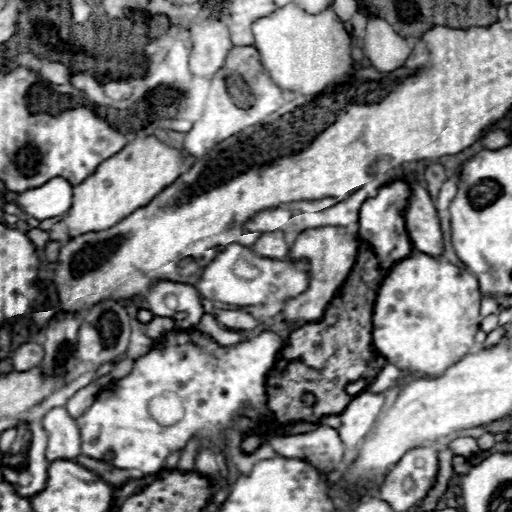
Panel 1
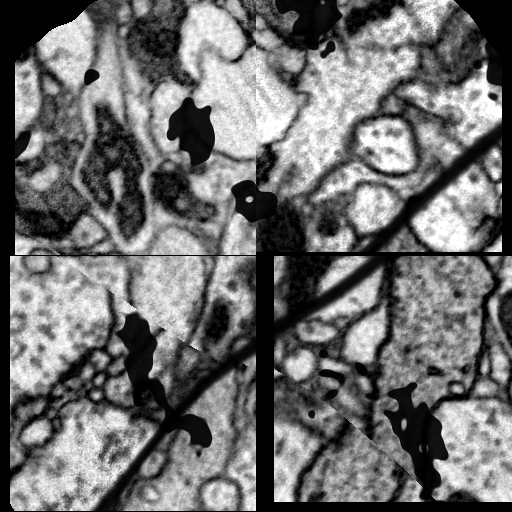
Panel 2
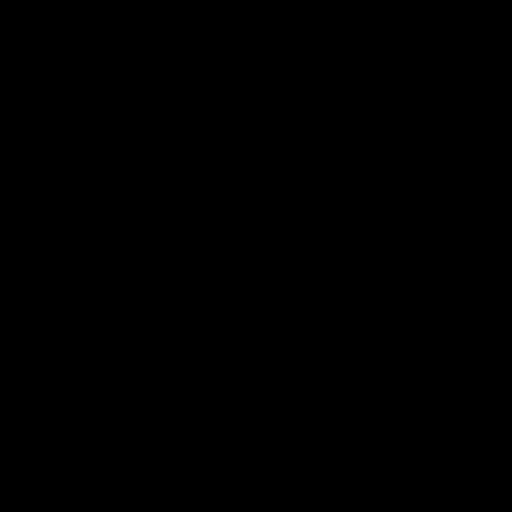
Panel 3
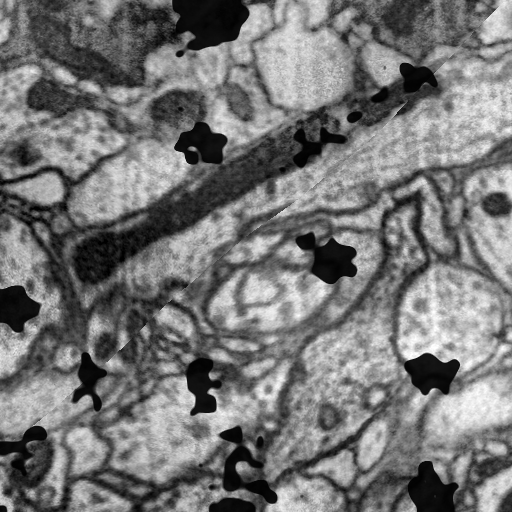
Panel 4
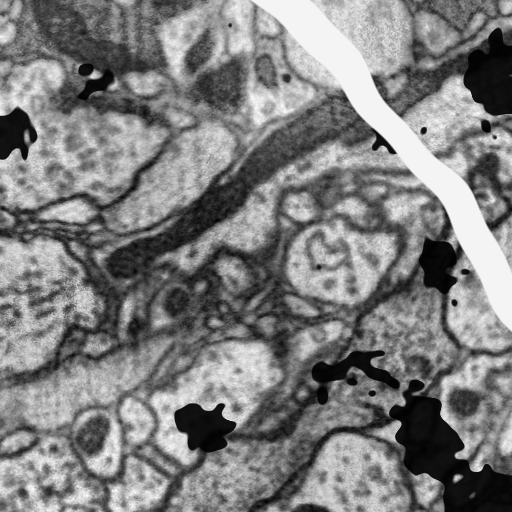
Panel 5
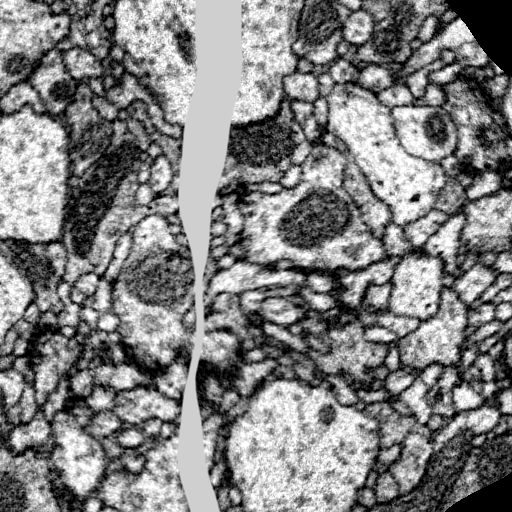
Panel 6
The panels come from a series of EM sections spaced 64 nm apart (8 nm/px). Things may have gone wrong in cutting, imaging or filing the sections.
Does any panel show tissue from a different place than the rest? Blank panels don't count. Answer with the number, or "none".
6

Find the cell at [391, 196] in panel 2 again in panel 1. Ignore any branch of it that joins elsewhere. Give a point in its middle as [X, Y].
[331, 253]

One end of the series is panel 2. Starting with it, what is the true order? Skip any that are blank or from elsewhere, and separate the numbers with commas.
2, 5, 4, 1

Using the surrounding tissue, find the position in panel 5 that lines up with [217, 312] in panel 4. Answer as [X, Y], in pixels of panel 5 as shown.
[290, 268]

